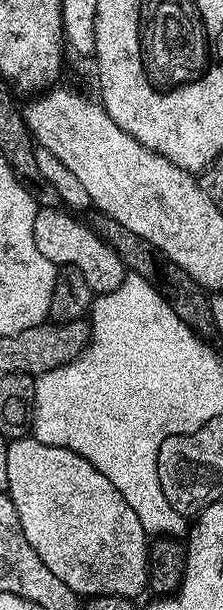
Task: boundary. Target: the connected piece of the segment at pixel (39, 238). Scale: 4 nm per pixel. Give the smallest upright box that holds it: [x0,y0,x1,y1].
[32,207,128,296]

